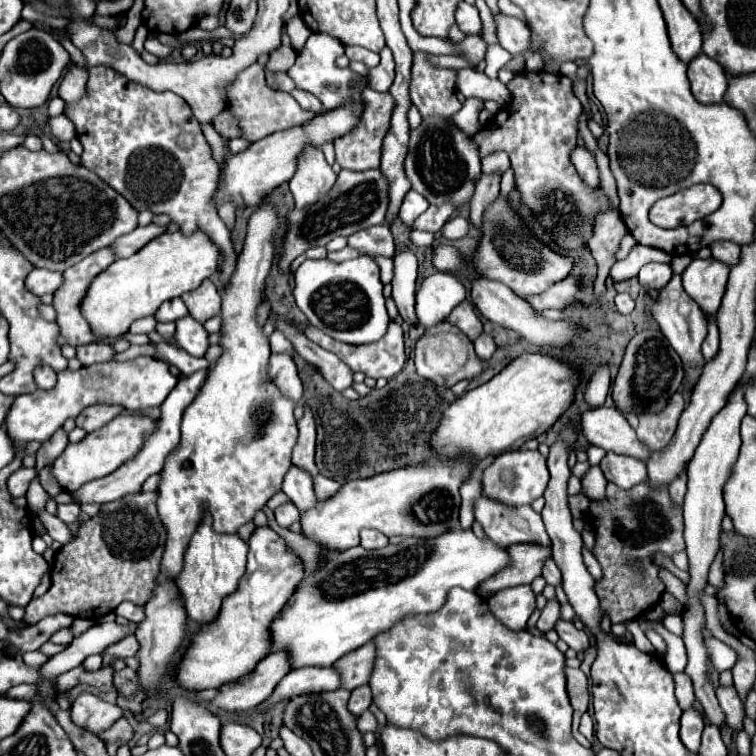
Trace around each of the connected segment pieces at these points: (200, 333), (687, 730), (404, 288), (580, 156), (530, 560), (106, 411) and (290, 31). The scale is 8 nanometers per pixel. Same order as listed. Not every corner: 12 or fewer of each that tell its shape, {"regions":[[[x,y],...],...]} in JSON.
{"regions":[[[193,317],[177,321],[175,339],[193,357],[205,357],[209,333]],[[697,707],[681,715],[681,741],[693,753],[701,743],[705,717]],[[407,247],[393,257],[393,299],[407,323],[415,317],[417,257]],[[577,147],[571,161],[585,185],[601,189],[599,169],[589,149]],[[509,545],[509,565],[481,583],[495,593],[531,583],[549,551],[539,545]],[[93,405],[75,421],[89,431],[103,427],[119,413],[117,405]],[[299,17],[289,19],[291,47],[301,53],[311,31]]]}

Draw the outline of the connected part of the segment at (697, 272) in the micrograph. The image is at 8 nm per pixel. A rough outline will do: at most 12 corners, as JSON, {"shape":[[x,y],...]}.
{"shape":[[693,259],[683,271],[683,287],[703,313],[721,307],[729,267]]}

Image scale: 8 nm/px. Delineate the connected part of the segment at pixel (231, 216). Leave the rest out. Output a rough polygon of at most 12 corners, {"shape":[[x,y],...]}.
{"shape":[[231,203],[217,207],[219,217],[233,231],[235,207]]}

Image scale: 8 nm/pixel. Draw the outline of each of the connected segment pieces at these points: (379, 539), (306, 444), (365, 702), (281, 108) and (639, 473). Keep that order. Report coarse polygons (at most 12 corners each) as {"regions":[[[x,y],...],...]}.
{"regions":[[[361,531],[361,547],[373,551],[389,545],[383,533]],[[305,405],[293,463],[317,475],[315,421]],[[369,685],[351,691],[349,711],[361,715],[371,705]],[[261,65],[229,85],[225,109],[245,141],[307,125],[309,113],[271,91]],[[607,453],[599,467],[609,481],[631,489],[645,481],[645,463]]]}

